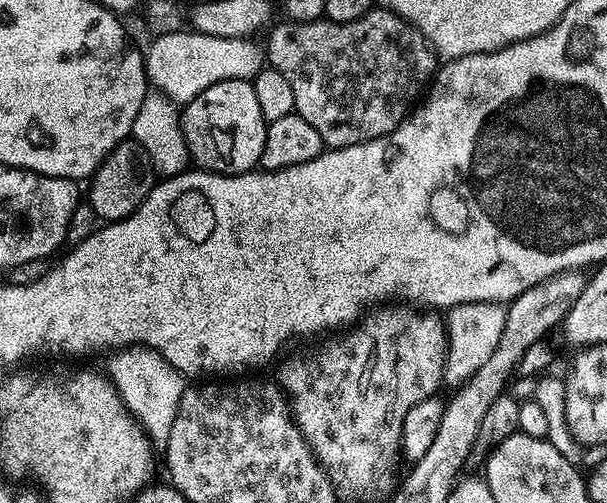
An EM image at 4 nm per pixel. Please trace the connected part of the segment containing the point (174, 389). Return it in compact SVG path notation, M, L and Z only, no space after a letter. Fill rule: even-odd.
M144 347L126 348L114 353L109 362L108 377L117 395L129 409L132 418L145 430L145 435L154 447L164 448L171 436L171 424L179 412L179 400L187 385L186 375L180 374L174 366L155 350Z

